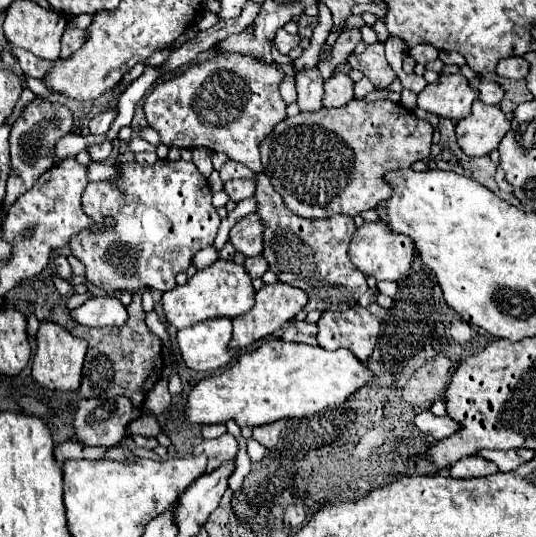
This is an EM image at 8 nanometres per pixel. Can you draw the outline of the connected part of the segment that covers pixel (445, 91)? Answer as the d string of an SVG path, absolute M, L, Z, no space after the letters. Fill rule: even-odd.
M462 73L440 75L436 83L426 85L426 89L418 93L418 107L436 113L438 117L460 121L470 115L474 99L478 99L478 91L470 87Z

